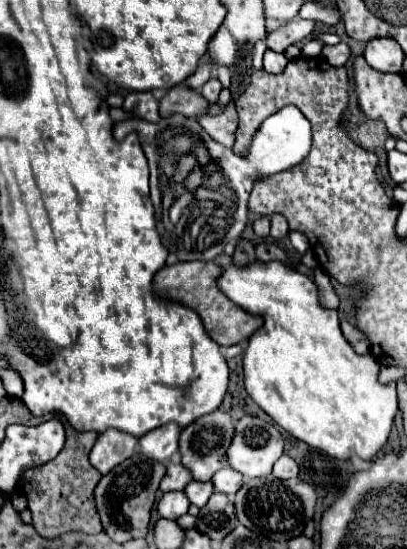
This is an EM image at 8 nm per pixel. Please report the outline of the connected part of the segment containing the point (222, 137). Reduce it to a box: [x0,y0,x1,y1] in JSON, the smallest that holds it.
[199,102,237,148]

